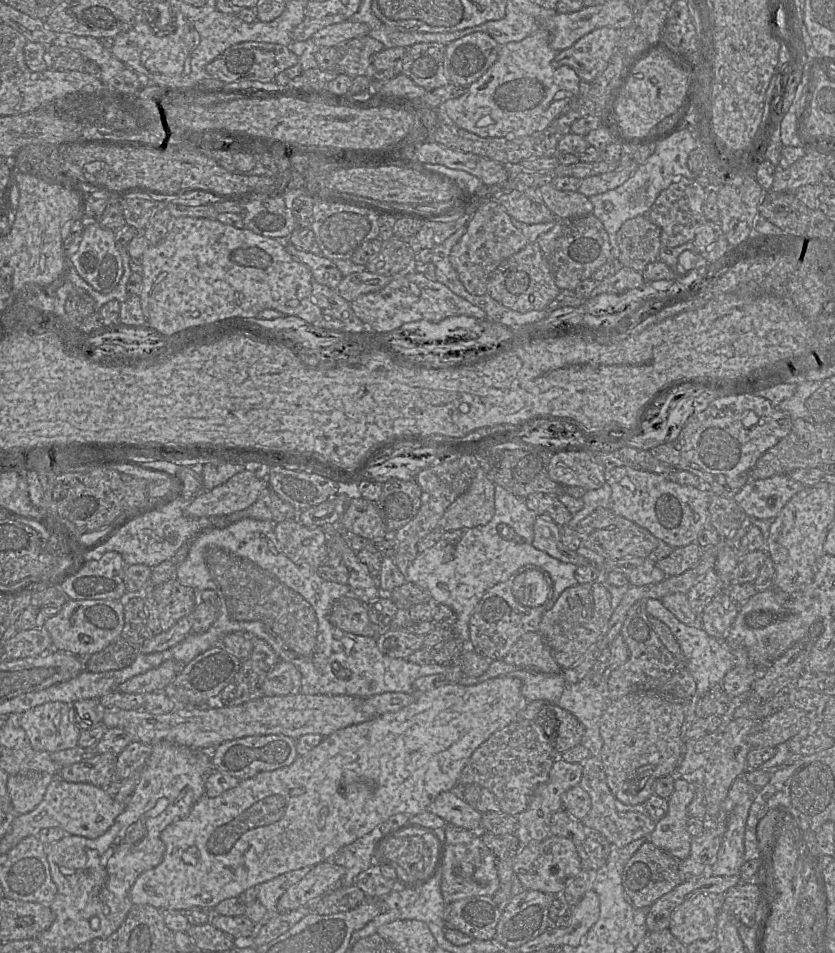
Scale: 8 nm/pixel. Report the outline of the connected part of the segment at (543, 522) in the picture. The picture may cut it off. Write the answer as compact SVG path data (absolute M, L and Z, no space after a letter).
M537 515L534 522L532 545L565 563L578 566L593 565L588 559L565 547L560 539L560 526L551 519Z

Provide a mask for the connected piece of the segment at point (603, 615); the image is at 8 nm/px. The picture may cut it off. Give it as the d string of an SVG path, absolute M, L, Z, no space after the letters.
M598 581L578 583L566 588L554 605L544 612L539 624L539 633L562 670L580 662L588 649L598 640L612 613L611 595L605 585Z

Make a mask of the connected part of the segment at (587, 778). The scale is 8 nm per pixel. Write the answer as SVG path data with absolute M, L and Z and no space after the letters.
M590 756L585 761L582 762L582 776L579 783L580 787L585 790L590 796L591 800L591 809L588 815L581 820L582 825L588 830L595 830L603 835L609 843L615 848L622 848L634 840L638 840L640 838L648 838L649 835L653 832L656 826L656 822L662 819L668 811L668 801L667 799L661 798L656 794L652 794L644 804L639 805L626 805L619 801L610 791L604 766L599 757Z

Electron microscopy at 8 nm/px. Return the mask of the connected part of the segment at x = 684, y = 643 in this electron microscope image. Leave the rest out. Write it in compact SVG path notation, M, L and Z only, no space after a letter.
M658 599L646 600L646 612L665 623L674 635L686 659L686 667L693 677L697 694L704 696L715 684L720 684L724 676L736 663L731 650L722 642L710 636L700 625L686 625L679 621Z

